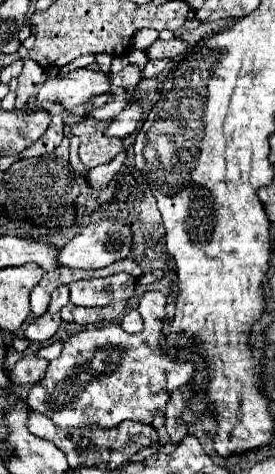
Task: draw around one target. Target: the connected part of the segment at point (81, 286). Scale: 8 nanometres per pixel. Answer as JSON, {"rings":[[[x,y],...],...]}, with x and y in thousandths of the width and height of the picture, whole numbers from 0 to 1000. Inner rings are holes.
{"rings":[[[476,578],[258,595],[258,637],[273,646],[389,646],[425,633],[469,633],[484,624],[491,595],[498,591]]]}

